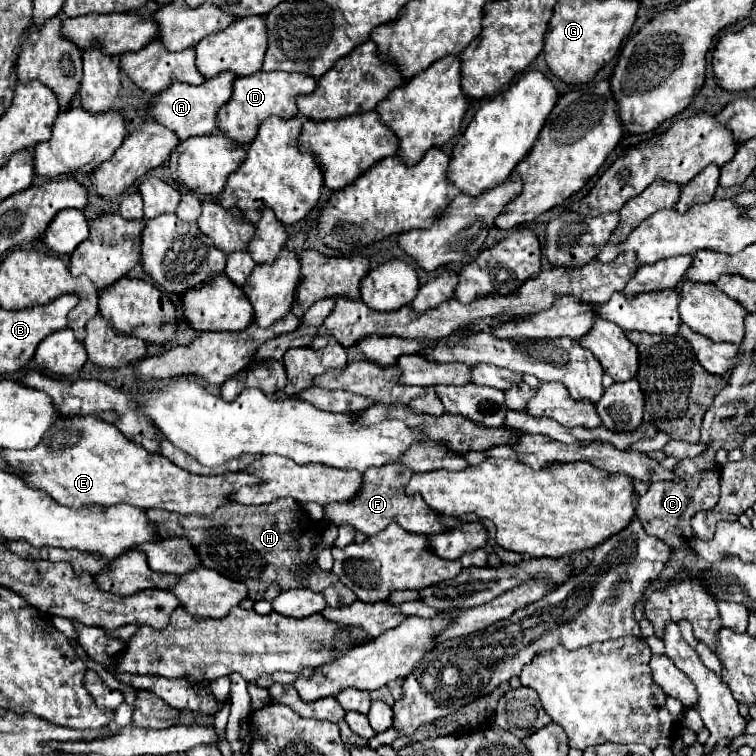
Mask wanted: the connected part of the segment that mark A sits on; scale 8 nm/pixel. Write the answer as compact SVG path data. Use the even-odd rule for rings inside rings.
M222 72L222 74L214 76L212 80L206 80L200 86L174 82L164 94L156 96L154 104L150 104L150 114L156 122L160 122L168 130L176 132L180 136L180 140L186 140L190 136L214 134L214 130L218 128L218 110L230 100L234 78L236 78L236 74Z

